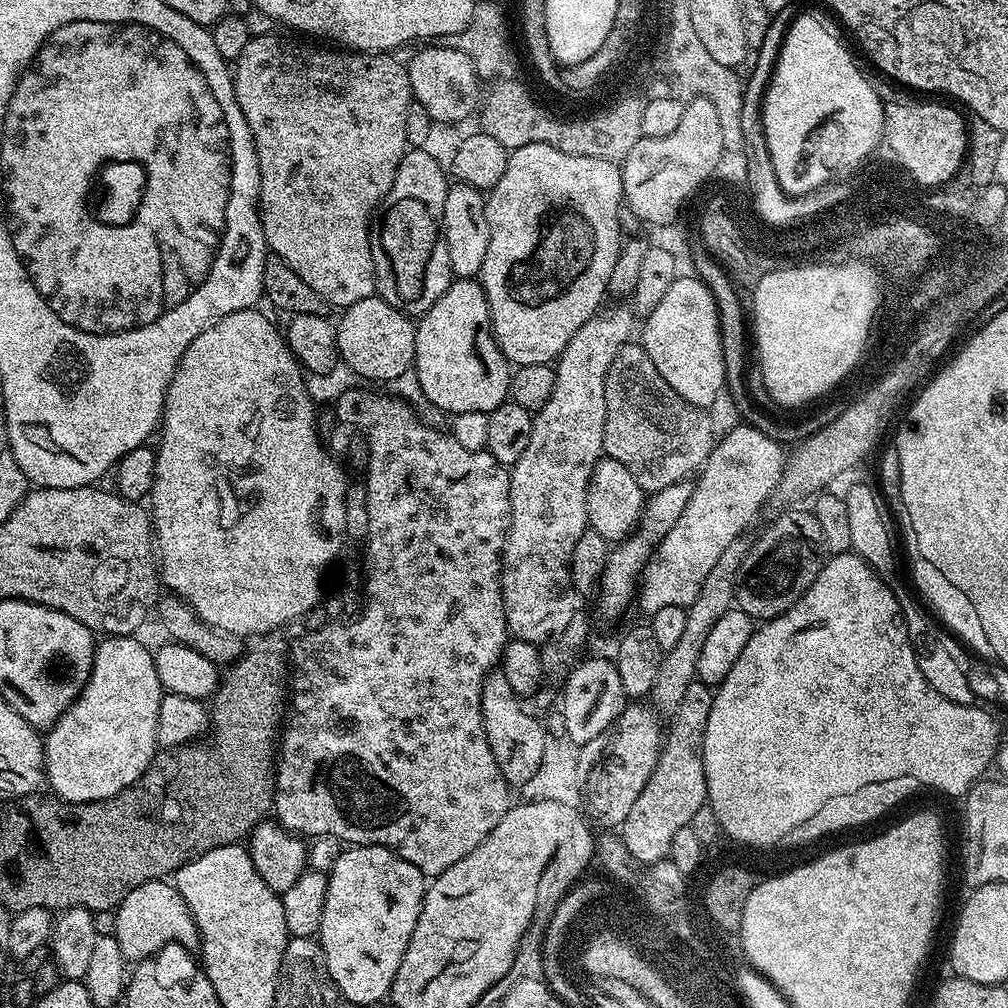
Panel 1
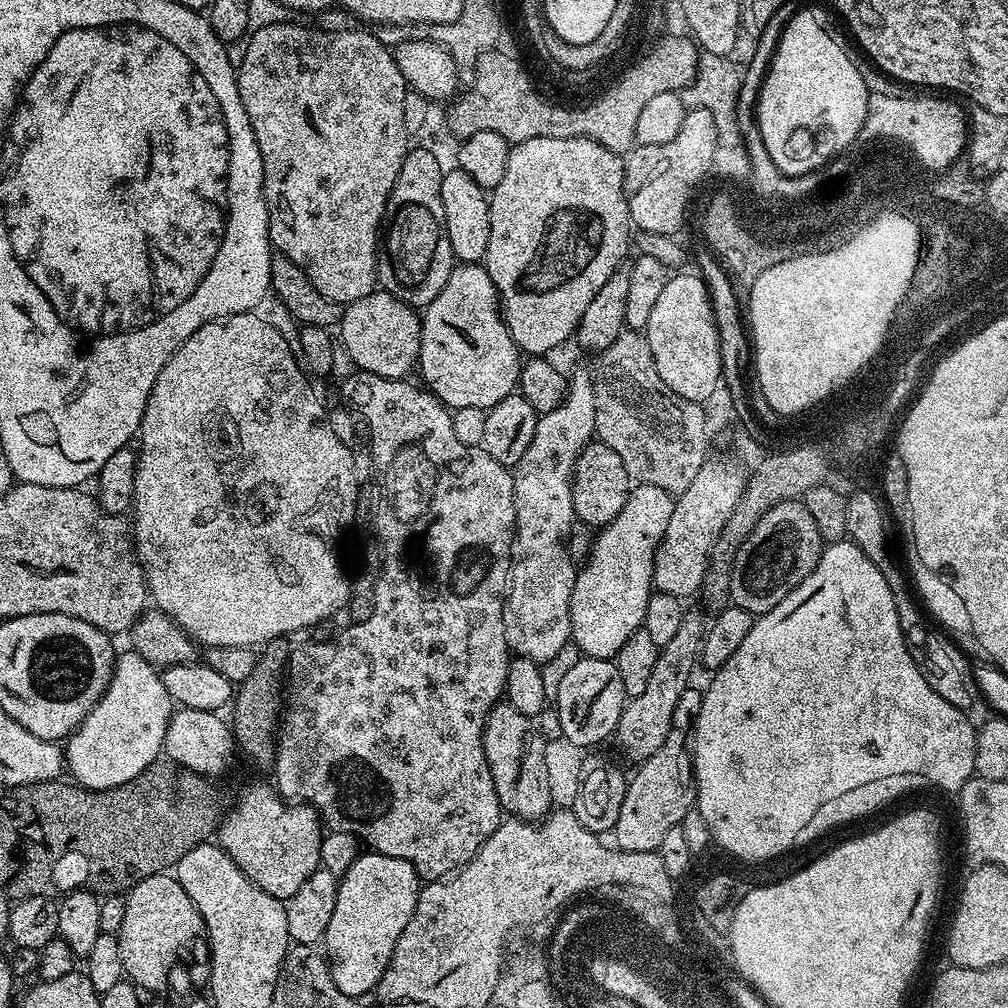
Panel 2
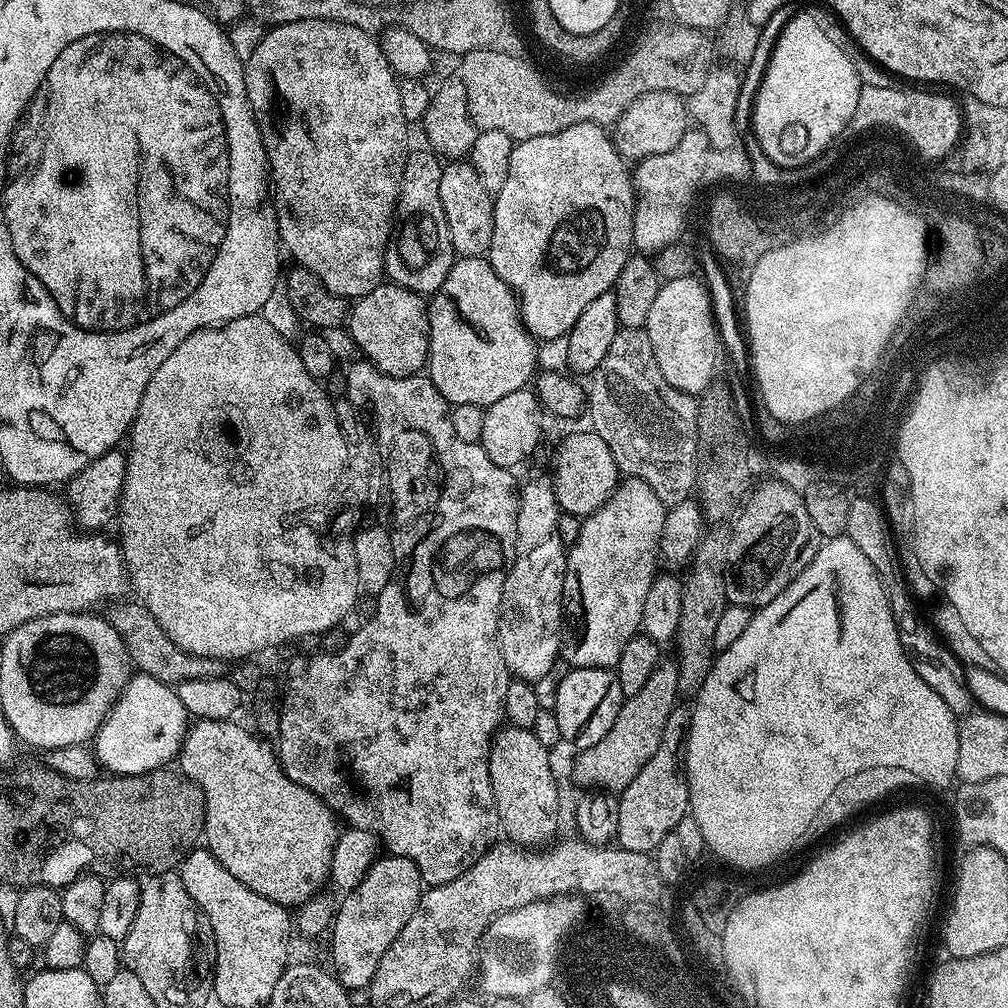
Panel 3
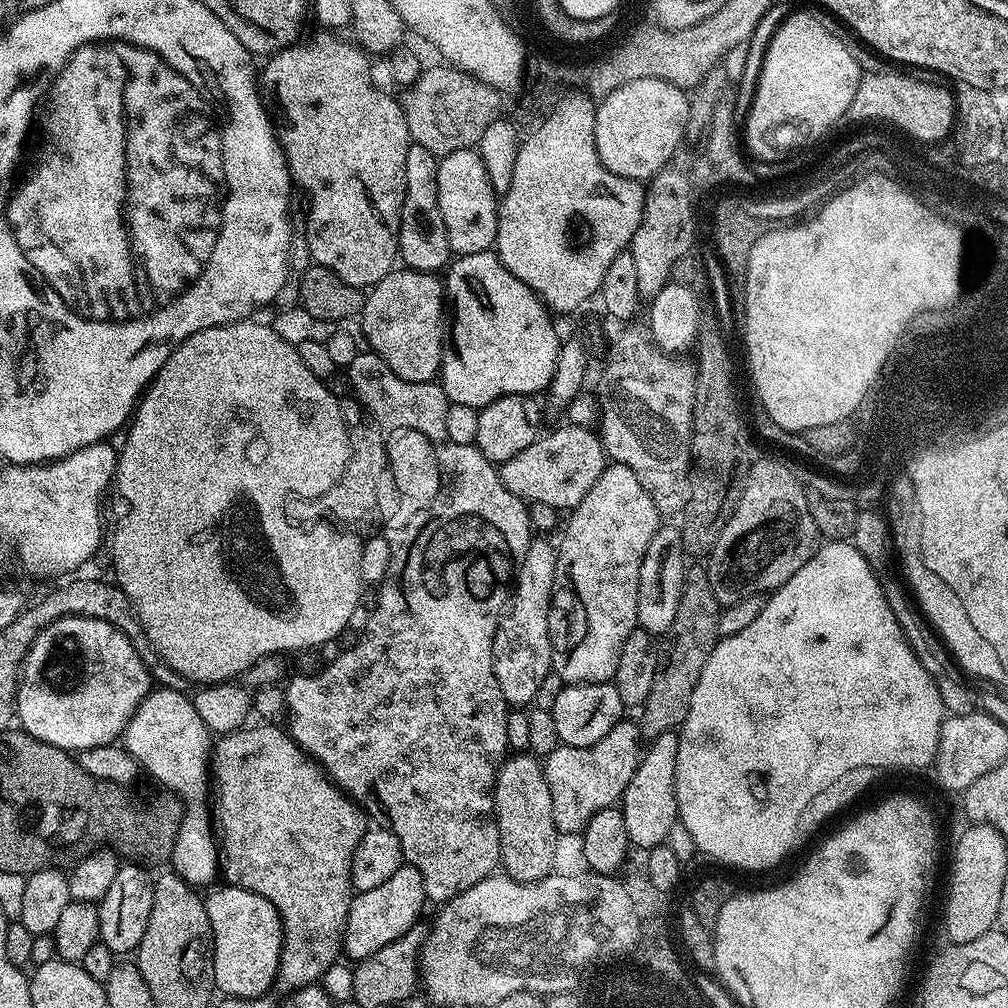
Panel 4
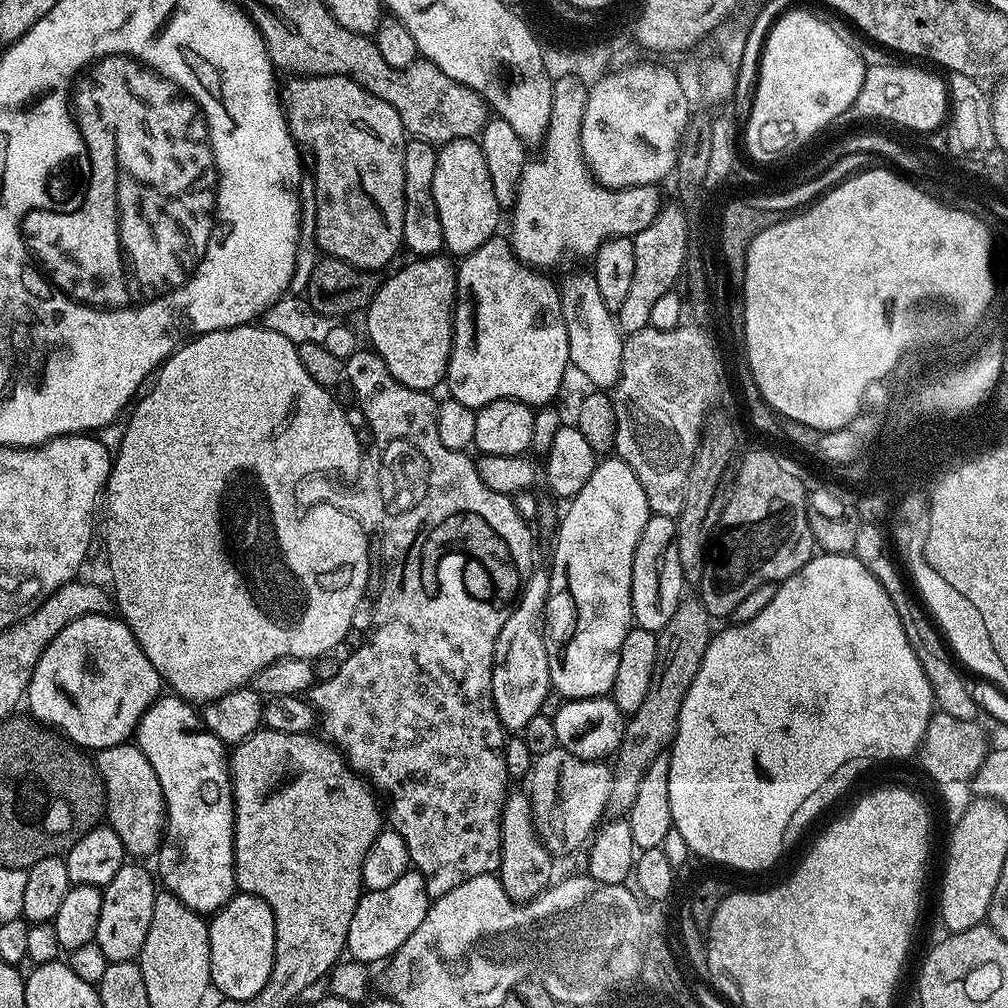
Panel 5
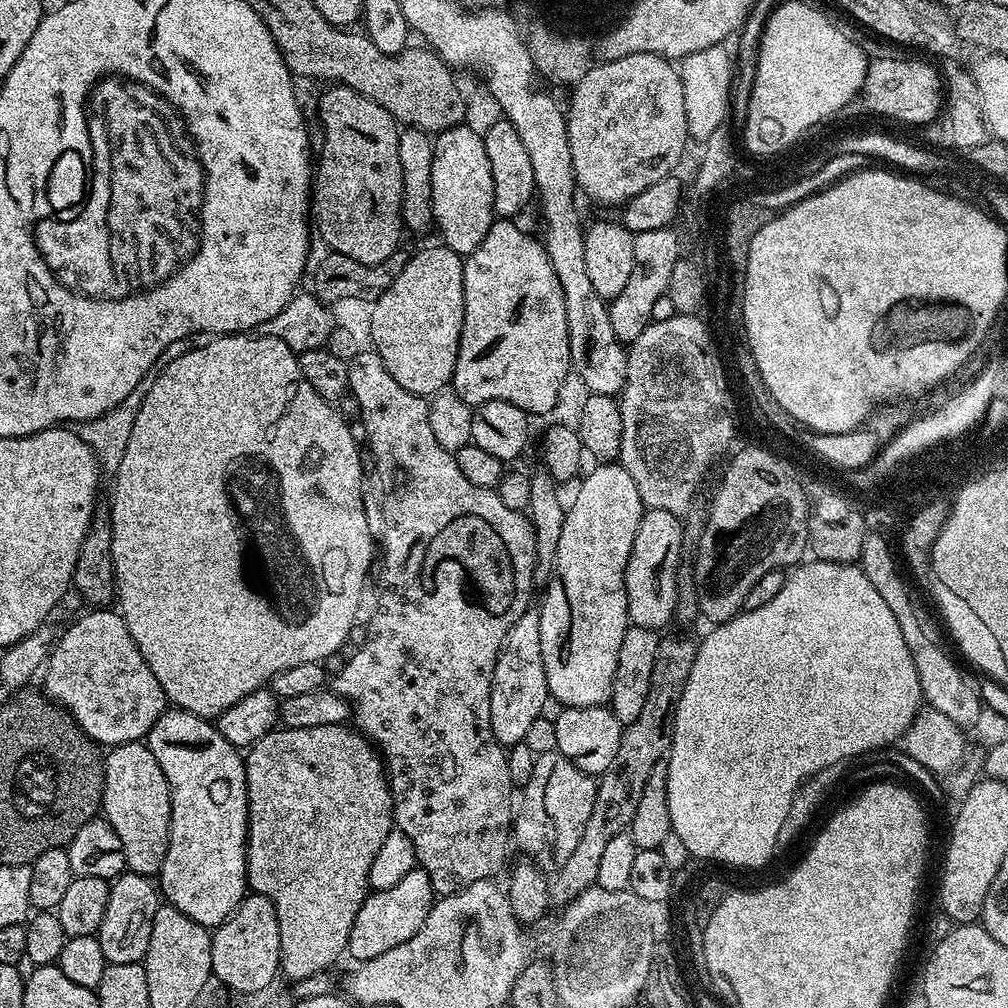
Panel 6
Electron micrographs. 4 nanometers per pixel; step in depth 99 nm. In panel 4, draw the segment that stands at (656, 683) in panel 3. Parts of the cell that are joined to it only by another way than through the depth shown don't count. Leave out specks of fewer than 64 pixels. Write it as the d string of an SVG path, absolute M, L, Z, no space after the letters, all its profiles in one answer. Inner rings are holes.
M621 718L598 742L585 748L561 743L543 761L550 798L554 802L554 822L561 833L583 833L584 827L598 810L613 807L623 797L642 755L641 725Z

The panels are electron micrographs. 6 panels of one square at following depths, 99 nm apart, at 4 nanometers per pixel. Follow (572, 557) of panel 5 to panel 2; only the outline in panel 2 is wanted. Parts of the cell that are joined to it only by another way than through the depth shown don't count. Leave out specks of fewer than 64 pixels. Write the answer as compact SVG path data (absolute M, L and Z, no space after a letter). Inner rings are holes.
M636 484L629 491L626 506L610 523L595 533L592 549L588 559L579 565L574 582L574 590L570 598L570 622L572 623L571 643L580 649L584 656L593 656L603 660L612 660L622 650L626 638L644 626L648 599L654 591L652 571L656 547L666 534L666 526L670 523L670 514L674 514L676 505L673 493L662 490L658 486Z

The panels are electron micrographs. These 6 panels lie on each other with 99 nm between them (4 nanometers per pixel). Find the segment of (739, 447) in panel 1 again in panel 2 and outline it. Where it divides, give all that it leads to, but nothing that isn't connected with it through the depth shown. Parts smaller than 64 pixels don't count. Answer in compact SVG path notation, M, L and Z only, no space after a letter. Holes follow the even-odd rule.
M710 462L696 483L688 490L688 495L675 497L674 514L670 514L670 523L666 526L666 534L660 539L656 547L652 582L655 591L665 592L671 596L687 598L694 597L701 591L704 580L704 571L707 570L708 560L711 558L711 548L716 539L722 534L728 512L736 503L740 494L740 487L744 482L742 471L737 463Z

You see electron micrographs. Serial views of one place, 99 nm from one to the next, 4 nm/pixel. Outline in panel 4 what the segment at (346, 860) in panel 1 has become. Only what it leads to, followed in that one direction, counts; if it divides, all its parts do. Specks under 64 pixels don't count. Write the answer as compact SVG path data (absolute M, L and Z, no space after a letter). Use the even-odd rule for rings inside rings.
M407 862L395 870L382 885L365 892L356 892L344 927L343 951L346 956L352 962L359 962L382 950L382 946L390 946L390 942L402 938L402 934L409 932L421 919L420 911L424 904L426 905L426 897L422 874L418 874L416 867Z

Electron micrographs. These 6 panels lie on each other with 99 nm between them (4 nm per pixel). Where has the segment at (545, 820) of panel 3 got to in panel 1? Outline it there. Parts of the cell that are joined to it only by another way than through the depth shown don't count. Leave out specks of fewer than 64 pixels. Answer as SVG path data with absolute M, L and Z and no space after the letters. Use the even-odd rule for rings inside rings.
M501 670L488 673L482 682L482 722L486 738L492 741L491 751L498 762L498 770L509 785L524 784L539 771L537 761L543 759L543 726L535 716L523 708L521 697L510 688L509 679Z

